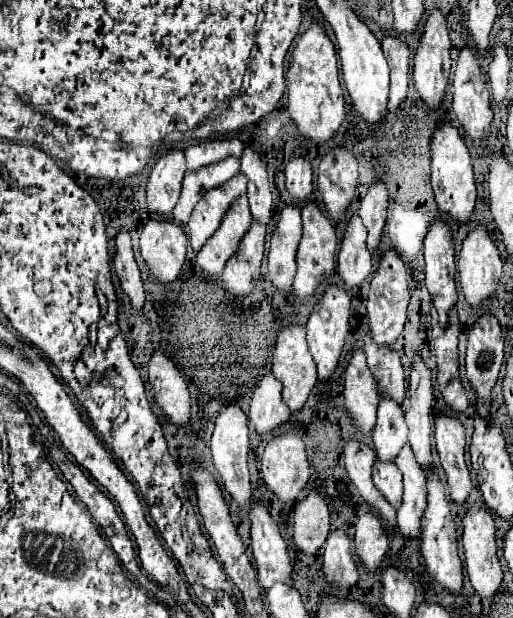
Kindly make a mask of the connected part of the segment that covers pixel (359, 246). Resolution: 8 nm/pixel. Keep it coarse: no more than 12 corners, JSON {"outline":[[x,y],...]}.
{"outline":[[359,217],[347,221],[337,269],[349,293],[371,275],[367,231]]}

